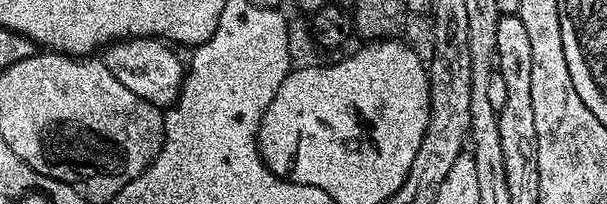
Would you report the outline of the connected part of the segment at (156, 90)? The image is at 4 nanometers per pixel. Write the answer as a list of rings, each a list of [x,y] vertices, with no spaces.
[[[129,37],[107,46],[102,60],[110,75],[114,75],[122,87],[134,91],[138,99],[146,99],[146,103],[157,107],[171,107],[180,97],[186,76],[185,62],[184,65],[180,62],[175,51],[169,42],[158,37]]]

